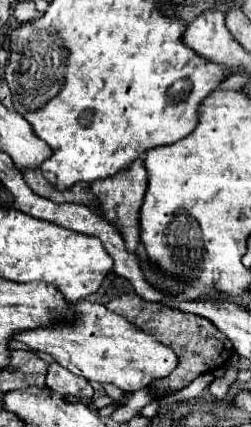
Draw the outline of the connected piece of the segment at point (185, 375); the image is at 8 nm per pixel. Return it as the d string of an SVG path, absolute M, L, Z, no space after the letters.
M135 292L113 298L107 304L107 308L111 312L117 312L119 316L127 318L131 324L141 328L143 332L151 334L157 342L161 342L161 344L169 346L171 350L175 350L175 354L179 358L179 366L167 378L161 378L159 382L153 382L149 386L149 392L153 394L153 398L161 398L167 392L177 392L177 390L189 386L197 376L201 376L205 372L213 372L213 370L225 366L229 362L229 358L233 356L231 340L227 336L223 336L221 330L203 316L179 312L175 308L153 304L153 302L145 302Z

